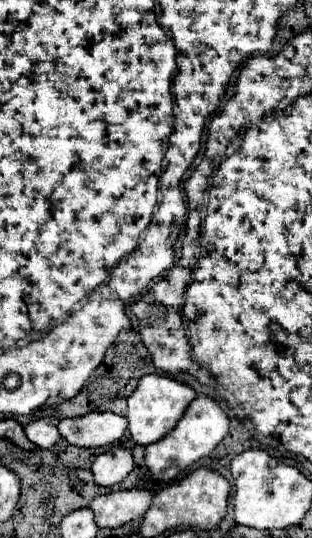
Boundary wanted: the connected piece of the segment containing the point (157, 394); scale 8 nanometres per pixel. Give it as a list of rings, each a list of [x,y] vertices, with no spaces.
[[[160,374],[142,376],[134,392],[128,396],[128,416],[126,418],[128,418],[128,430],[134,442],[148,446],[164,438],[176,426],[176,422],[182,418],[184,410],[194,398],[196,398],[196,392],[184,382],[178,382],[174,378],[160,376]]]

